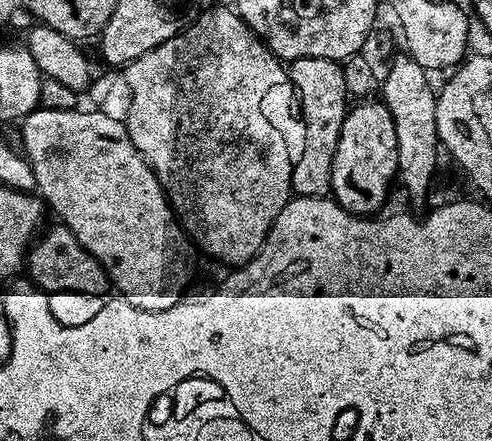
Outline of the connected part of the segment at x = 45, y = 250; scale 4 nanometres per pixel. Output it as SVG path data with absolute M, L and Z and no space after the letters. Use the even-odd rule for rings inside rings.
M57 222L54 225L54 228L46 227L36 237L35 243L27 253L28 279L41 291L47 293L59 290L79 290L79 294L105 296L110 291L111 285L109 275L105 273L103 266L81 245L79 238L71 234L66 224Z

